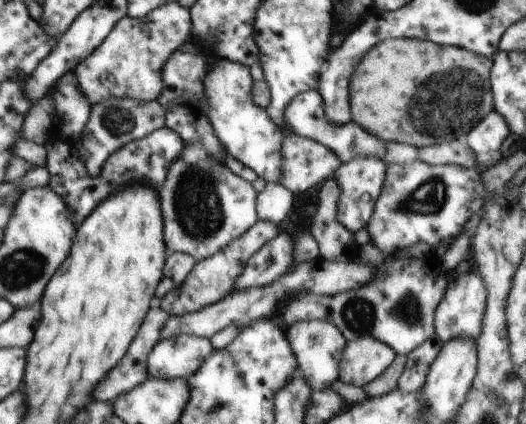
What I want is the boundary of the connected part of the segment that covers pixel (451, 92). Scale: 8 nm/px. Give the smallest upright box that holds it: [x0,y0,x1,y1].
[349,39,493,147]

